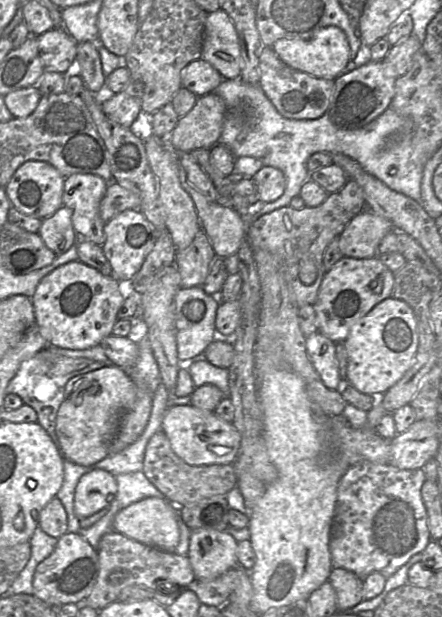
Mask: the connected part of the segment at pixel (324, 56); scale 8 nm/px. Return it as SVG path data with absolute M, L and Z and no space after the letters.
M337 26L323 27L306 39L278 39L272 49L291 68L325 79L336 79L344 72L350 60L347 35Z

